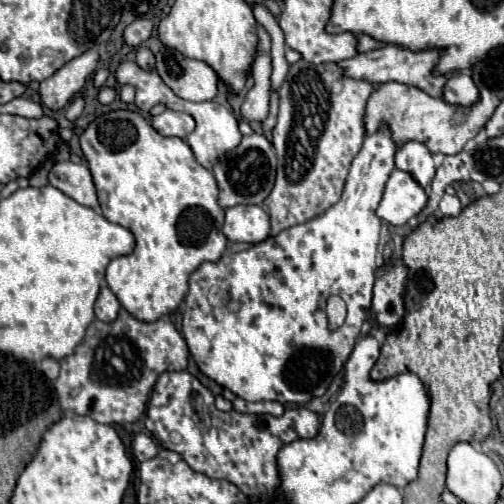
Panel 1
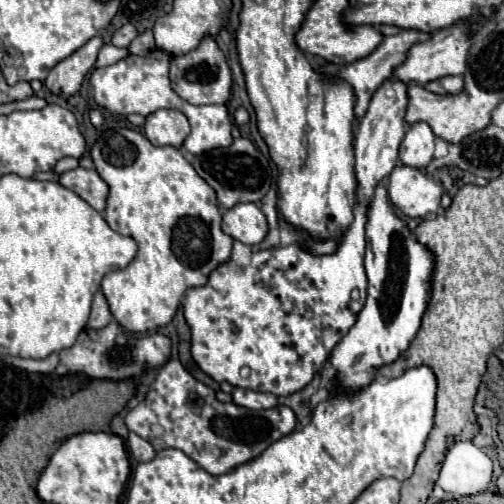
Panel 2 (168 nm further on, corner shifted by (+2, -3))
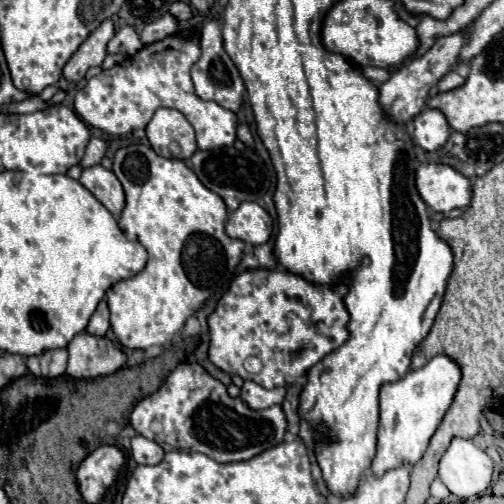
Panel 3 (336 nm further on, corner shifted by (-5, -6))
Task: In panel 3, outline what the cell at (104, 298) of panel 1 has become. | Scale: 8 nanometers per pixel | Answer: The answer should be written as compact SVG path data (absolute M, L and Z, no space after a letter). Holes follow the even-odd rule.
M102 299L96 313L92 315L92 319L90 319L88 327L86 327L86 333L96 335L96 337L104 337L108 331L110 331L110 311L108 311L106 301Z

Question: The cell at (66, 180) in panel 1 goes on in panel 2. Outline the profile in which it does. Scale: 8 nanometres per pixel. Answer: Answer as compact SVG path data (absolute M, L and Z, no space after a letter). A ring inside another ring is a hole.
M75 168L69 170L65 174L61 174L59 180L65 188L73 190L75 194L79 194L89 206L93 206L97 212L105 210L105 202L107 202L107 194L109 194L109 186L105 184L105 180L97 174L97 170L87 170L87 168Z

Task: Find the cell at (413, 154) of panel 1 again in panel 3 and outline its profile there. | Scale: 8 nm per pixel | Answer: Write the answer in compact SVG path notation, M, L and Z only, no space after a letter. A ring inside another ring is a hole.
M426 109L424 113L420 113L414 119L412 141L422 151L432 153L432 151L440 149L446 143L448 135L450 135L450 127L448 127L448 121L444 119L442 111Z

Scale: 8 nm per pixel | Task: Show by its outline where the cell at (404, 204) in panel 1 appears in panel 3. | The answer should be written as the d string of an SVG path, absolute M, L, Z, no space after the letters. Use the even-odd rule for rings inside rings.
M422 163L416 169L416 189L418 189L418 195L422 197L422 201L426 203L426 207L436 213L448 213L456 207L464 209L470 205L470 179L464 177L462 173L458 173L456 169L452 169L450 165Z

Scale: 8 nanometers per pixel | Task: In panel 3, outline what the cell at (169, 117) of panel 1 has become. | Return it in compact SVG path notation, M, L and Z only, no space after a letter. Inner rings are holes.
M158 109L146 127L146 137L152 145L152 149L164 157L172 157L172 153L168 149L170 143L180 145L184 161L190 159L192 153L198 149L192 125L176 109Z

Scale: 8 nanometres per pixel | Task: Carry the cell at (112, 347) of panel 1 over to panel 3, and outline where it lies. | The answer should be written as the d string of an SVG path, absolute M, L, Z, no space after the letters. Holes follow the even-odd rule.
M80 333L68 345L68 369L70 377L100 377L116 373L124 363L126 355L106 337L94 337Z

